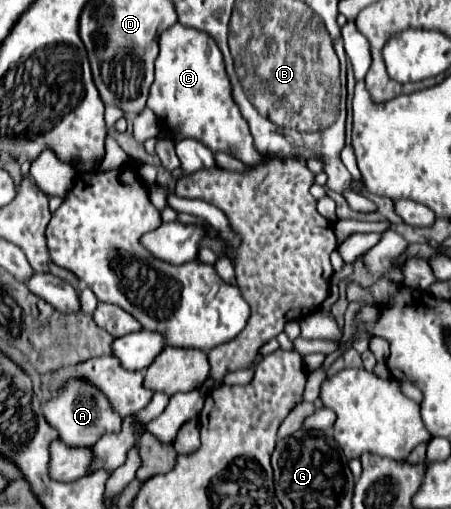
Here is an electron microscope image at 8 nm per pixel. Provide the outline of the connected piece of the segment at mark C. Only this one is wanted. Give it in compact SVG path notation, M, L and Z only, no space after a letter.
M175 23L161 33L161 51L155 61L155 81L151 85L147 107L161 119L165 129L175 133L177 141L193 137L211 151L225 151L245 165L257 165L257 161L261 161L261 155L253 147L247 121L233 101L223 55L217 43L203 31Z

